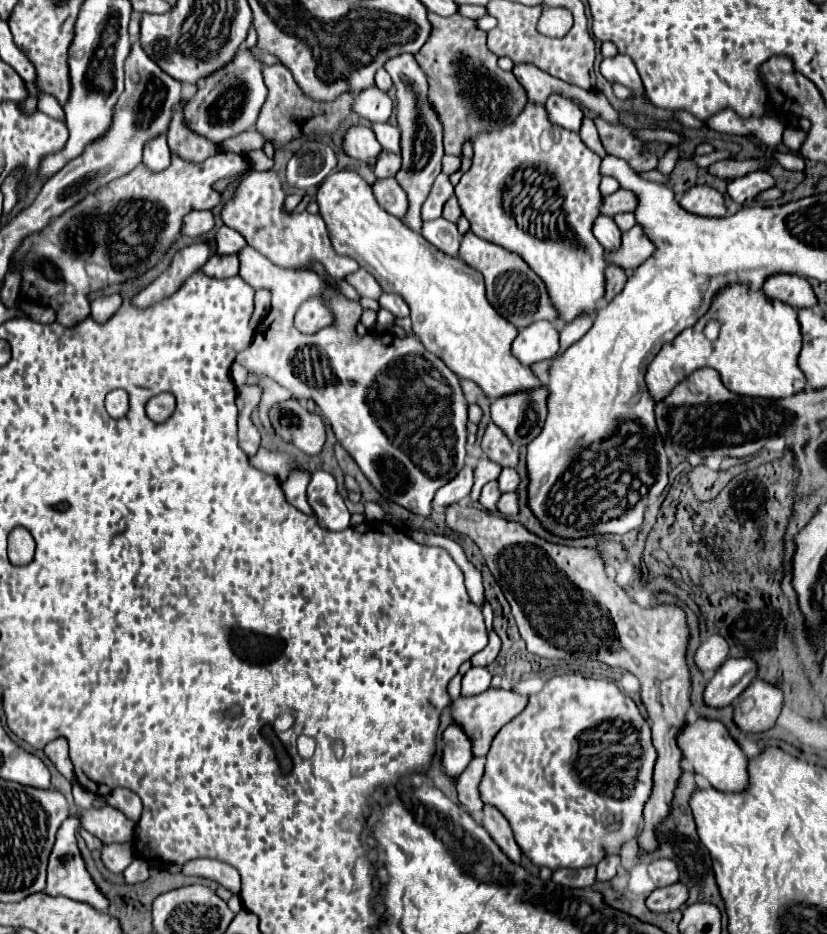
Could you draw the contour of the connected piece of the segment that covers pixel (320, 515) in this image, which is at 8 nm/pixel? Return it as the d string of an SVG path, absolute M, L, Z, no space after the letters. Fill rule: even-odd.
M312 472L308 486L308 504L312 506L318 526L330 532L340 532L350 526L350 512L338 494L336 480L328 472Z

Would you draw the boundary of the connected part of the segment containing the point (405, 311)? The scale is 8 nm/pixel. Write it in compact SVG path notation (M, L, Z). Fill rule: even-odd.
M382 294L382 296L380 296L380 306L386 308L386 310L390 310L396 318L406 318L406 316L410 316L408 304L406 304L400 296L396 296L396 294Z

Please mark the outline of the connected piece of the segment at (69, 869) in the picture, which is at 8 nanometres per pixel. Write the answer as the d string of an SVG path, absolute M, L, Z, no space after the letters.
M74 814L74 816L68 816L64 820L64 824L60 826L58 830L58 836L56 836L56 844L54 844L54 850L50 854L50 864L48 864L48 884L46 884L46 892L50 896L66 896L66 898L72 898L72 900L80 900L80 902L88 902L92 908L104 912L108 908L108 898L100 892L100 888L94 884L92 876L88 874L86 870L86 864L84 864L84 858L78 850L78 842L76 839L76 833L81 827L80 814Z

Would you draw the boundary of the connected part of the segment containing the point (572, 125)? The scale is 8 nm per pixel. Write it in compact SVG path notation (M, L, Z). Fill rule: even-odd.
M550 94L544 106L546 106L546 112L548 112L548 120L552 124L566 128L566 130L572 130L572 132L580 130L582 110L574 100L564 98L560 94Z

